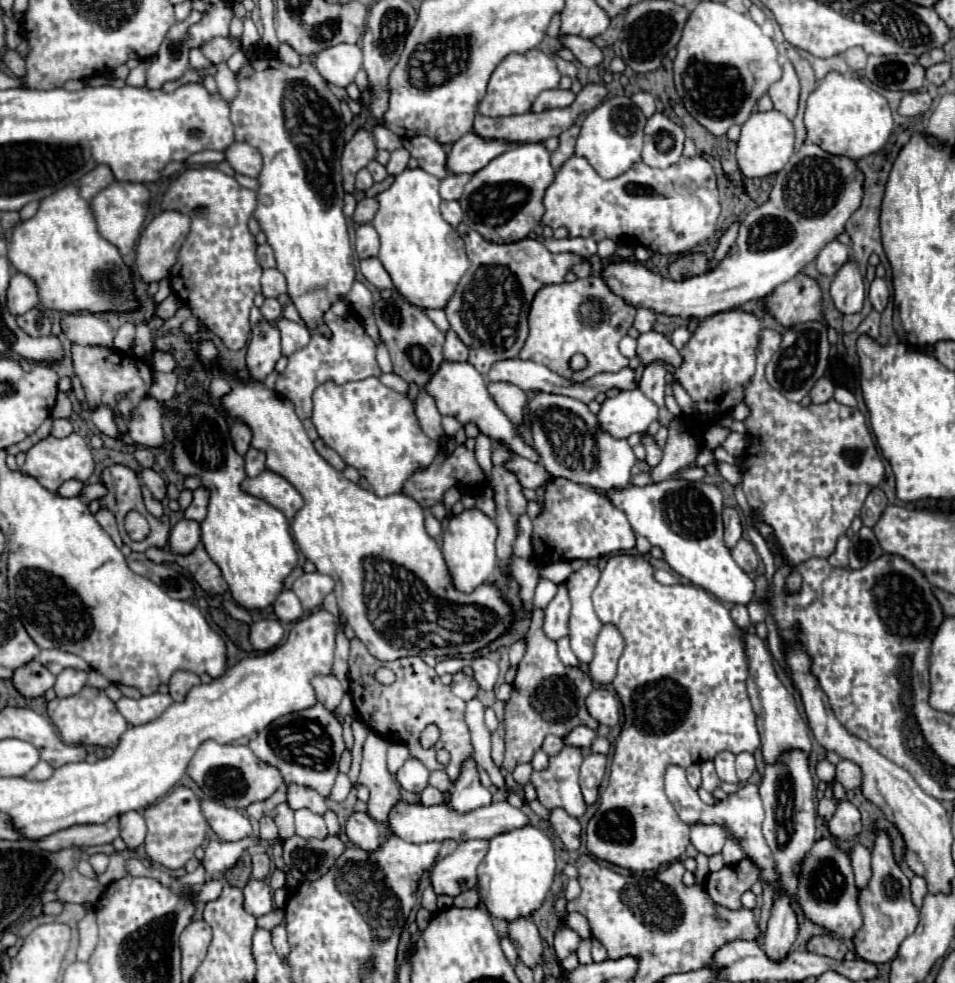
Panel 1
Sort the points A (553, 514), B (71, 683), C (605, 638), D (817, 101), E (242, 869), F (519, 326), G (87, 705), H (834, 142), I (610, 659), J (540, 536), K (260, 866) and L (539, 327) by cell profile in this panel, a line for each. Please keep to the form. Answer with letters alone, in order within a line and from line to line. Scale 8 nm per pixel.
A J
B
C I
D H
E
F
G
K
L

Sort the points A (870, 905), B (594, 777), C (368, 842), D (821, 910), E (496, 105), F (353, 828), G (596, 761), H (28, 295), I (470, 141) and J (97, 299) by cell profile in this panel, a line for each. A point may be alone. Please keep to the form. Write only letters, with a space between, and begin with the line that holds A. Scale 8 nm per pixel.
A
B G
C F
D
E
H
I
J

